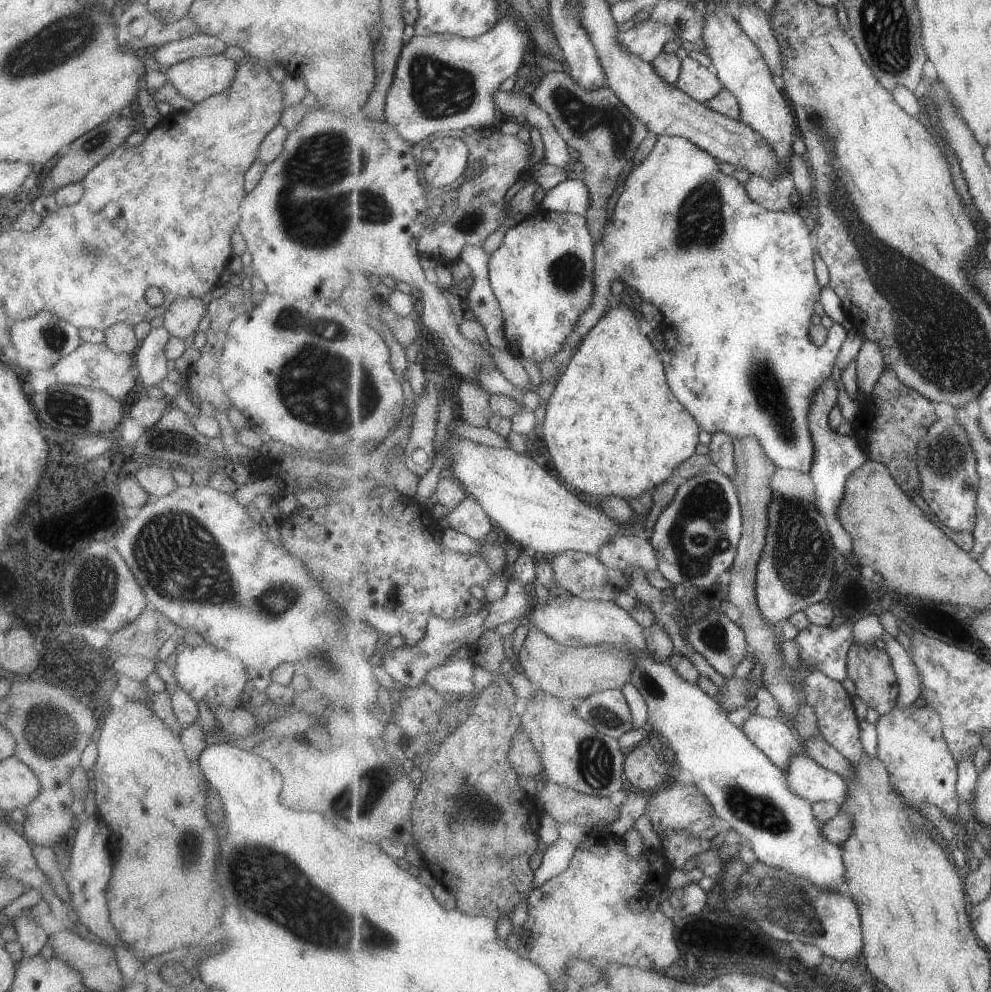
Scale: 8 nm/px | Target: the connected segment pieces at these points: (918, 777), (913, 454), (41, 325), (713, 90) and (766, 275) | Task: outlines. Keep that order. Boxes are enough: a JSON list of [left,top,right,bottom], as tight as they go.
[[878,706,960,822],[853,369,939,494],[10,311,83,371],[676,57,725,103],[540,135,841,474]]

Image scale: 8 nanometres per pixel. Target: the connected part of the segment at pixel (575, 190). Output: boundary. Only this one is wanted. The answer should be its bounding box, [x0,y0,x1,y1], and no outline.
[541,178,593,217]

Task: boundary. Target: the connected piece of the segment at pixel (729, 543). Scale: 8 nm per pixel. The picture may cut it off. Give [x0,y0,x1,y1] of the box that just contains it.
[650,467,744,589]

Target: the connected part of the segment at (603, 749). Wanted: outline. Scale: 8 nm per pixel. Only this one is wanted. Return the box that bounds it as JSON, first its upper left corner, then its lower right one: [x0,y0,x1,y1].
[522,688,631,798]

